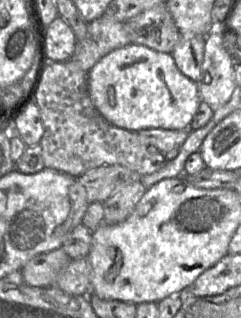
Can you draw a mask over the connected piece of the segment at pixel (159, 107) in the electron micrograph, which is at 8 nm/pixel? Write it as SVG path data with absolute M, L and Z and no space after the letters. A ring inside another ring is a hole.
M130 43L102 57L88 72L88 92L98 112L129 131L190 128L201 102L197 83L177 67L173 56Z

